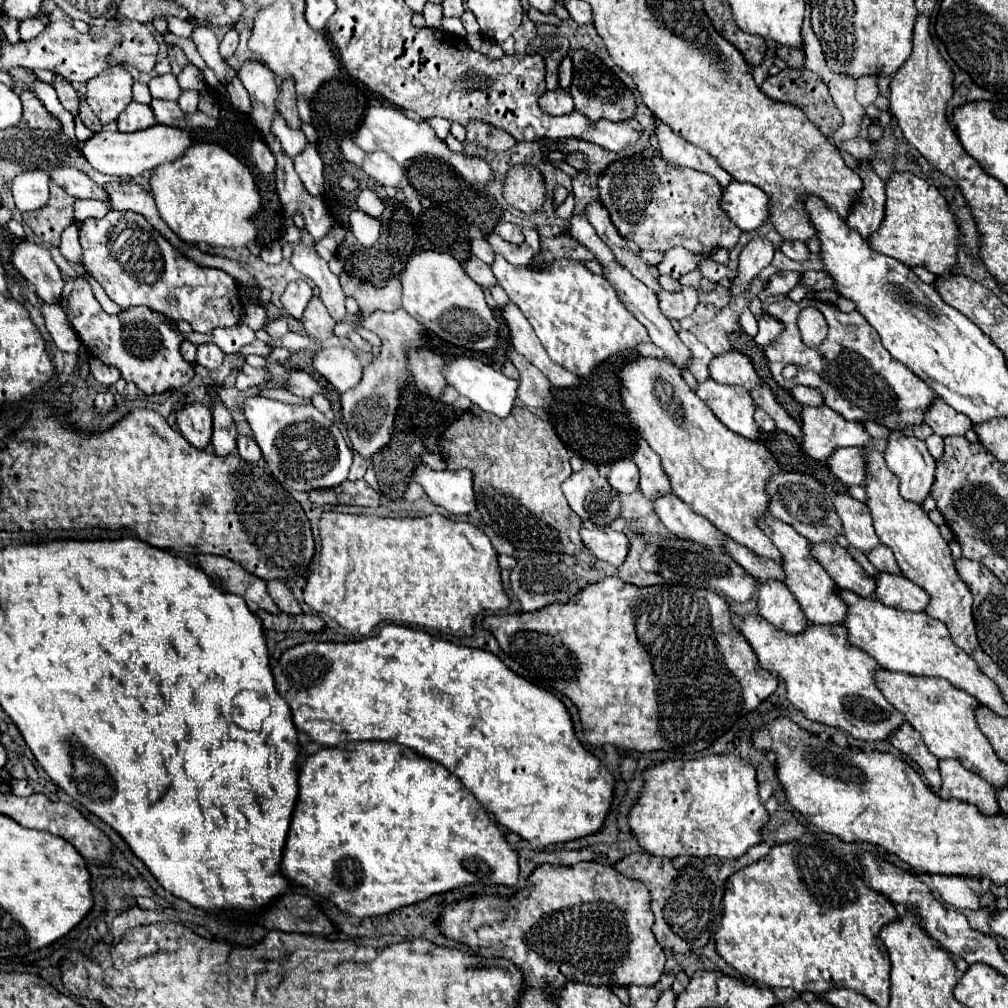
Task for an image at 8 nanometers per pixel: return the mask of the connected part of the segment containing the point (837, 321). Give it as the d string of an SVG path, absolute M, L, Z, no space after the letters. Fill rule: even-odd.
M789 297L771 303L765 313L777 317L783 325L783 331L765 347L773 379L783 389L791 389L795 385L813 387L821 393L827 407L849 421L877 421L887 429L907 429L909 425L923 423L923 411L927 411L931 399L937 395L917 375L907 371L903 363L889 355L889 351L881 345L877 331L863 319L863 315L857 311L841 313L835 305L815 299L803 299L795 303ZM805 307L825 307L819 311L827 319L829 333L819 347L807 347L799 335L797 317ZM785 363L797 367L797 377L789 381L783 379L781 369Z

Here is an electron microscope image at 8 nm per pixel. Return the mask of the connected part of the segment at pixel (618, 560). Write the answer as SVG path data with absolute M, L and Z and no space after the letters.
M583 521L583 527L579 531L583 545L593 553L599 561L621 565L629 551L629 539L613 529L613 527L601 527L593 521Z

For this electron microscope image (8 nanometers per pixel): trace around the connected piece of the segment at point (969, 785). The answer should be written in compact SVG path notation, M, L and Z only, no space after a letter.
M939 759L939 771L941 771L939 795L943 799L961 799L973 803L979 811L987 815L999 813L995 789L977 773L967 771L957 759Z

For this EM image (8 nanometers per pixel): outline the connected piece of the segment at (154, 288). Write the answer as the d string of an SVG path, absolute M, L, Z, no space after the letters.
M109 211L103 219L85 219L79 229L79 239L83 245L83 267L97 279L109 299L123 309L143 305L167 315L171 321L187 321L197 333L211 333L217 327L233 327L241 321L243 305L235 279L221 269L201 267L179 253L179 249L173 247L143 215L133 211Z

